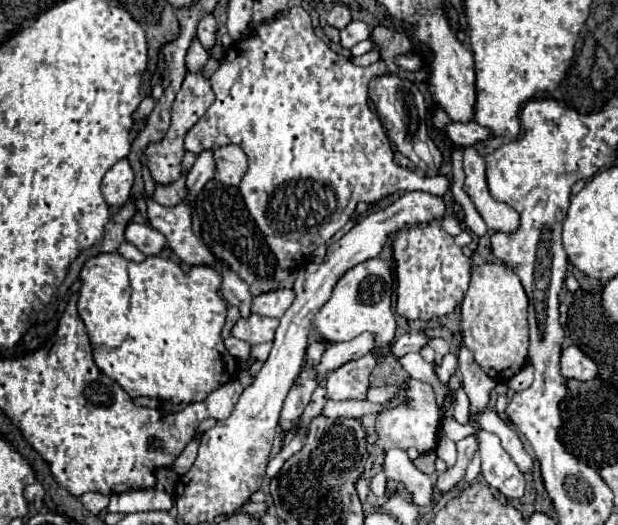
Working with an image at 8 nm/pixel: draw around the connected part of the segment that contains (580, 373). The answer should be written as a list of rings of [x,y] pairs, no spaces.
[[[571,345],[567,349],[563,349],[561,353],[561,373],[567,379],[579,379],[579,381],[589,381],[597,375],[597,365],[593,359],[589,359],[587,355],[583,355],[583,351],[579,351],[579,347]]]

